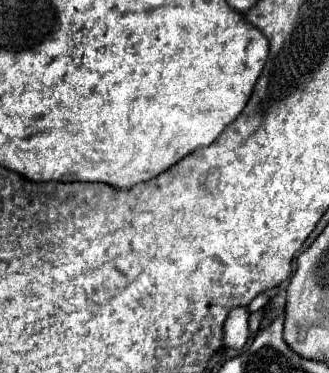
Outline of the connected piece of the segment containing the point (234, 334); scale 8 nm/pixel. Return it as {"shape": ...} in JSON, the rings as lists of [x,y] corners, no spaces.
{"shape":[[[235,308],[229,312],[225,326],[223,326],[223,346],[241,350],[245,342],[249,340],[249,326],[247,326],[249,314],[247,308]]]}

